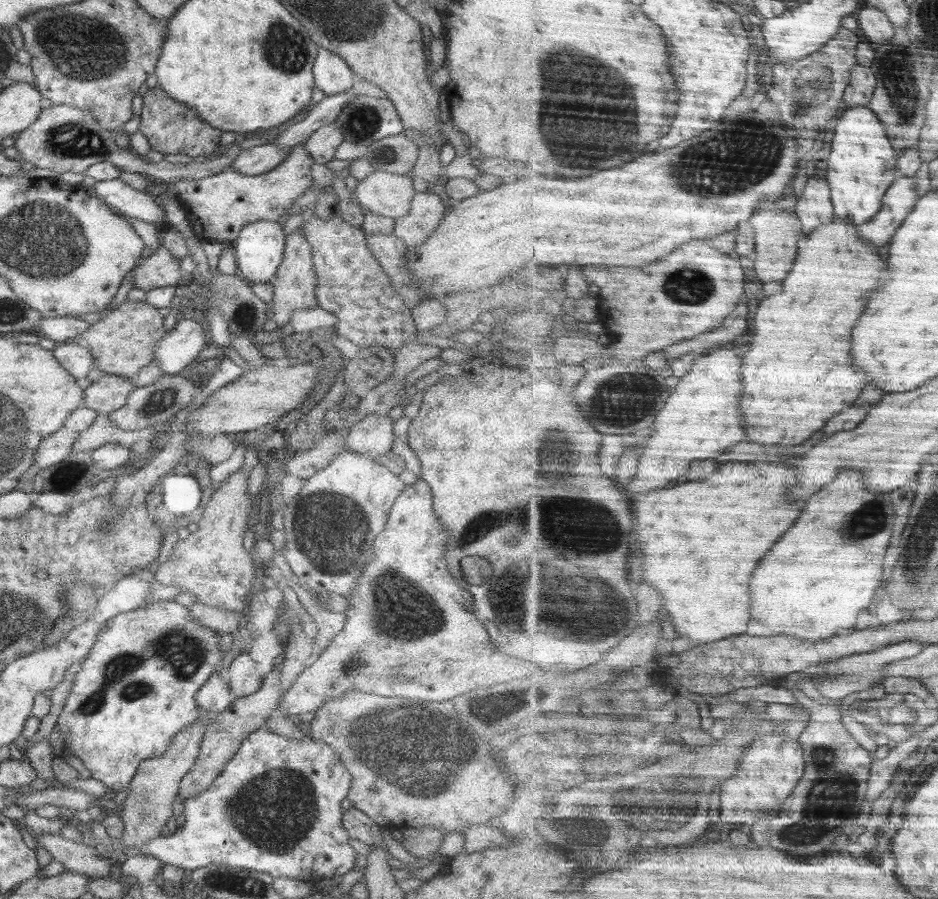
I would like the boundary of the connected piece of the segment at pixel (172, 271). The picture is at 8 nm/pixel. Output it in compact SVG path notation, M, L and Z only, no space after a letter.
M162 245L157 252L144 258L131 272L131 286L148 292L164 286L176 287L181 281L180 261Z

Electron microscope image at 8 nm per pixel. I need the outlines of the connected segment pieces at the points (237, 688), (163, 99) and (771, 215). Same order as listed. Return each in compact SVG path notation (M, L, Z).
M240 653L234 658L225 674L234 699L251 696L261 688L258 664L250 658L249 653Z
M157 84L144 94L139 131L146 136L152 150L165 156L180 153L191 157L211 157L214 148L220 145L220 134L223 130L202 122L202 118L198 118L198 114L190 106L174 101Z
M773 200L772 203L764 202L761 205L761 210L748 220L754 228L754 240L758 242L757 258L753 260L753 267L757 272L758 281L761 281L763 284L786 280L792 273L796 264L796 258L800 256L801 252L798 242L802 240L802 234L804 234L803 223L797 216L796 210L794 212L780 210L776 206L778 204L779 202L776 202L776 200Z

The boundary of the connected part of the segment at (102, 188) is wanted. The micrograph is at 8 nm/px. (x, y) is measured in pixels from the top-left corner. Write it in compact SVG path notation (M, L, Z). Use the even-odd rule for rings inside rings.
M121 179L95 181L91 192L120 216L152 225L165 221L161 200L146 191L130 187Z

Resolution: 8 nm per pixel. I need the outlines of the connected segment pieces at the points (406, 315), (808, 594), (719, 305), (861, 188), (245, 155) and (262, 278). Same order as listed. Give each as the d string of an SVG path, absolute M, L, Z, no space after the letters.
M310 211L304 214L304 224L298 228L302 235L305 235L306 241L312 250L312 264L317 284L315 285L316 300L318 307L324 308L326 312L334 314L338 324L335 326L335 333L340 338L348 339L350 343L359 346L377 346L391 349L393 351L402 346L412 343L418 343L416 336L416 326L411 316L411 308L407 306L406 300L401 294L395 291L390 278L366 246L367 235L362 228L351 226L343 221L339 214L332 218L318 218Z
M846 470L843 474L825 486L826 490L818 492L808 502L800 502L802 506L806 506L806 514L802 514L802 518L798 518L798 526L794 526L794 530L790 530L790 534L786 534L786 538L782 538L782 542L778 542L778 546L774 546L774 550L770 550L770 556L764 558L762 566L758 566L758 574L754 574L754 620L767 626L778 635L788 635L798 640L808 640L808 642L824 642L830 638L836 637L839 633L853 631L860 614L865 612L878 592L878 586L885 586L883 581L884 574L884 558L892 538L892 530L894 530L894 520L896 510L890 502L891 498L888 496L883 500L880 493L869 490L869 484L863 482L862 474L858 470Z
M696 240L646 268L586 266L582 272L588 282L601 289L600 320L611 340L610 356L636 363L654 352L724 326L740 300L745 300L744 267L741 259L718 250L709 240Z
M867 106L845 108L837 119L840 126L834 133L836 140L832 142L834 152L830 160L830 186L836 214L846 223L866 224L884 208L890 187L905 176L898 166L900 156L886 134L886 124Z
M274 143L254 146L242 150L230 164L230 169L236 169L244 175L259 175L276 168L288 155L286 149L280 149Z
M257 221L248 224L242 228L233 245L238 274L249 283L271 283L284 258L284 244L283 227L278 222Z

